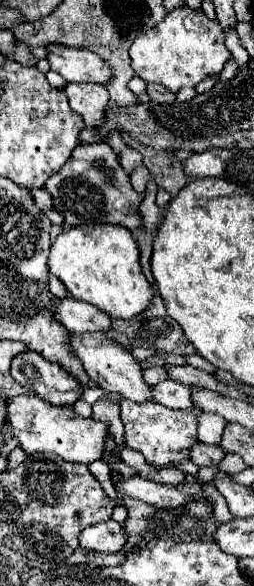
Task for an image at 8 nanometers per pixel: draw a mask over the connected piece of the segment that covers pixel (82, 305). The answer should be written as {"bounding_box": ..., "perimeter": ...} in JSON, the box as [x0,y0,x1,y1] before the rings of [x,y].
{"bounding_box":[56,296,112,334],"perimeter":[[[72,296],[68,300],[60,300],[56,306],[56,320],[62,322],[72,334],[84,332],[106,332],[110,330],[112,322],[110,316],[88,302],[78,302]]]}

